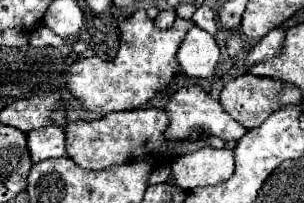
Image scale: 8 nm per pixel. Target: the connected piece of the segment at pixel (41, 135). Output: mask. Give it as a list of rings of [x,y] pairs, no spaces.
[[[48,126],[40,130],[32,130],[28,134],[28,150],[32,156],[32,162],[40,162],[46,158],[58,158],[66,154],[64,148],[64,132],[60,126]]]

